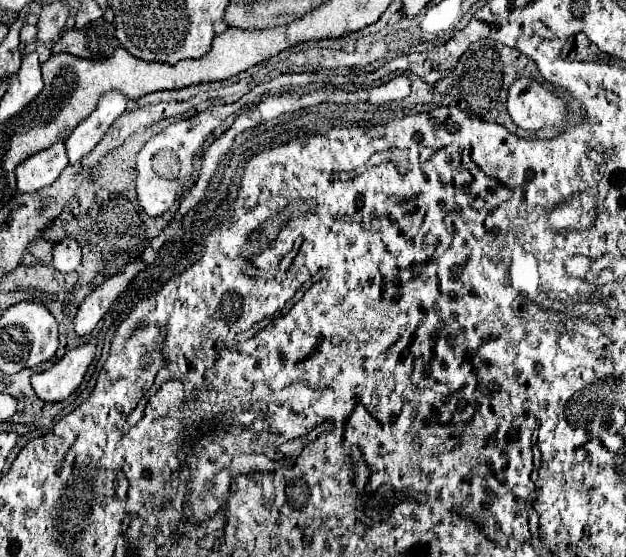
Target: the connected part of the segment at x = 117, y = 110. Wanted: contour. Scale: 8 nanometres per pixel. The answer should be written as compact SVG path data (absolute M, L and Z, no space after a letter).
M110 91L104 97L100 97L94 113L90 113L66 139L66 151L70 163L76 163L86 153L90 153L94 145L102 139L106 129L114 123L114 119L126 111L126 107L128 97L124 97L120 91Z

